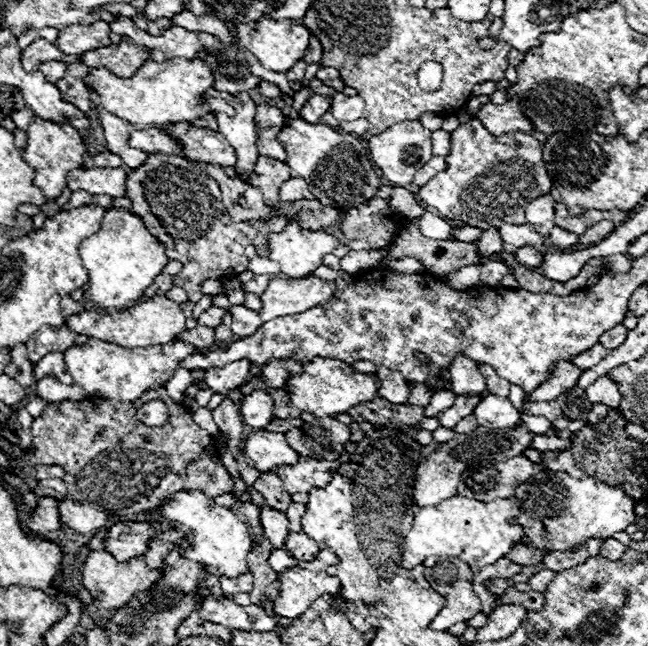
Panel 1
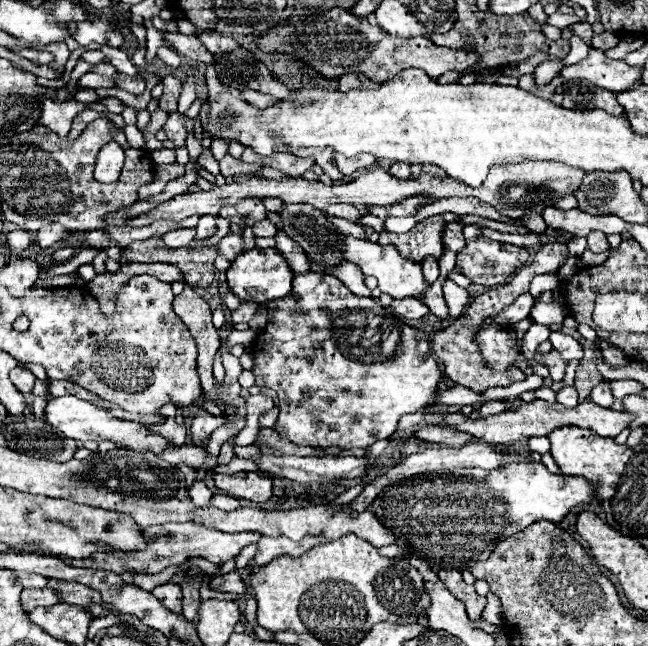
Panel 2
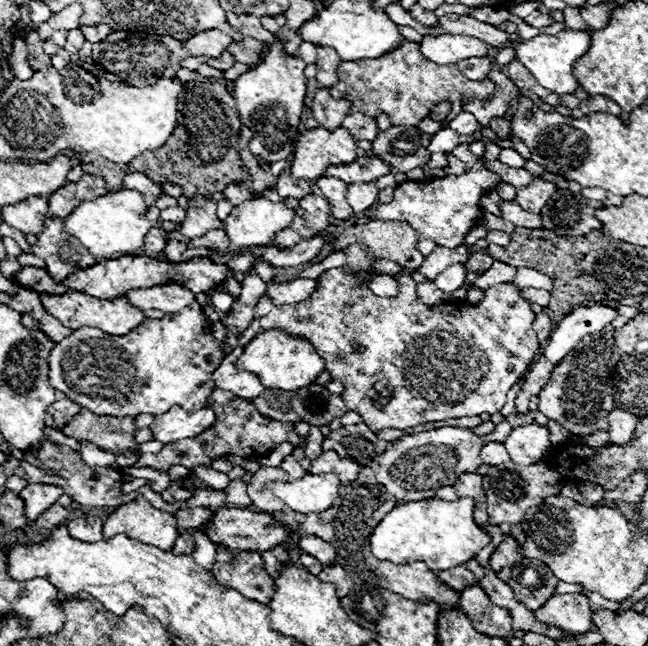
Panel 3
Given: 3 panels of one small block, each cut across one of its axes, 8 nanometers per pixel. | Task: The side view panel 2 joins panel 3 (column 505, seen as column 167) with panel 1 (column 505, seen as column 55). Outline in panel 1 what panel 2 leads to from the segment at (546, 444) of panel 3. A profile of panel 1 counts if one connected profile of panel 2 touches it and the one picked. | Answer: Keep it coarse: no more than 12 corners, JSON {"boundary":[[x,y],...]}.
{"boundary":[[494,394],[472,412],[480,426],[516,428],[520,412]]}

